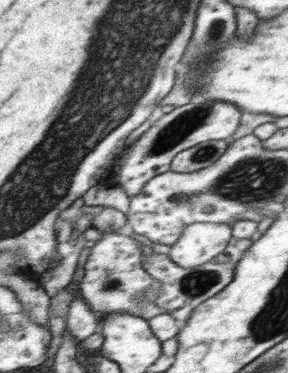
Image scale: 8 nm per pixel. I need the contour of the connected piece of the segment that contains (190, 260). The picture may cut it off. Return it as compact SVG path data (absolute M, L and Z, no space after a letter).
M213 222L187 224L167 255L182 268L198 268L225 251L231 234L230 224Z

